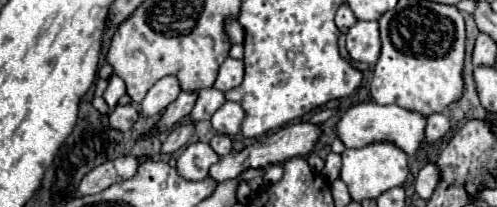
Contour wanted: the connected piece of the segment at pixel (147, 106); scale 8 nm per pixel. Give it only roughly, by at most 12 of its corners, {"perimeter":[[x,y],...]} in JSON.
{"perimeter":[[174,76],[158,80],[140,104],[142,116],[156,116],[180,94]]}

